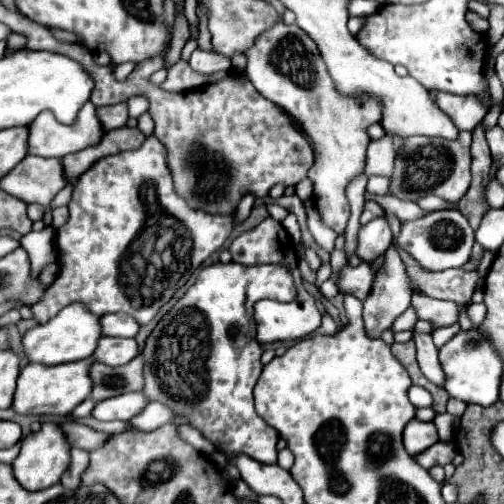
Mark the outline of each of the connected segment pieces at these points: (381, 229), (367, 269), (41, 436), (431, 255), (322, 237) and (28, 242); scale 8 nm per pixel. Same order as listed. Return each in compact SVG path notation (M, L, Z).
M386 215L380 219L372 219L370 223L362 225L358 231L358 257L362 261L374 261L376 257L384 255L384 251L392 243L392 231Z
M362 263L358 267L344 267L340 273L340 289L344 293L352 293L360 301L364 301L370 295L370 287L374 281L374 271L368 263Z
M50 421L50 423L44 423L38 433L30 433L22 439L20 453L14 459L12 469L20 487L24 487L26 491L40 491L60 483L60 477L68 469L68 463L70 463L70 445L62 435L60 425Z
M458 209L448 211L430 211L414 221L400 225L400 233L394 239L394 247L410 253L426 271L444 271L450 267L462 267L470 259L474 245L474 229L468 225L468 219Z
M308 199L308 201L306 201L306 211L308 211L308 227L310 227L310 233L312 233L314 241L316 241L324 251L332 253L332 251L334 251L336 233L322 223L322 217L320 217L316 205L314 205L314 199Z
M44 227L42 231L30 231L22 237L20 245L30 255L32 277L38 277L40 269L52 261L56 261L56 229Z

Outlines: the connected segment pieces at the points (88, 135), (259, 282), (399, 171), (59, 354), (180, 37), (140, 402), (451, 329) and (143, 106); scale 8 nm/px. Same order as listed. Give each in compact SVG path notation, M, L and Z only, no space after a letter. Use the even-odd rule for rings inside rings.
M86 103L82 107L78 119L72 125L58 123L58 119L50 111L44 111L30 125L28 153L30 155L40 155L40 157L64 157L68 153L78 153L78 151L82 151L86 147L94 147L94 143L100 143L102 141L102 135L104 133L106 133L106 129L102 127L102 123L100 123L100 119L96 115L96 105L94 103Z
M214 263L202 269L196 283L186 295L162 317L156 329L150 333L144 355L144 393L152 401L160 401L170 407L176 417L188 417L196 429L208 437L216 449L228 453L244 453L262 463L276 463L278 431L258 417L254 411L252 389L262 373L262 347L256 341L256 329L252 323L252 307L260 299L292 301L296 295L290 271L282 265L240 265L240 263Z
M460 133L460 139L448 141L442 137L410 137L396 153L394 171L390 177L390 195L406 201L416 201L422 195L438 195L446 201L460 201L470 187L470 141L472 133Z
M72 303L70 307L64 307L48 323L36 325L34 329L26 331L26 335L22 337L22 345L24 345L26 357L32 363L60 365L60 363L72 363L72 361L90 357L96 351L100 337L102 337L100 317L88 311L88 307L82 307L82 303Z
M178 15L176 23L174 23L174 33L172 33L172 49L168 53L168 67L174 65L180 59L180 51L182 51L182 47L188 39L190 39L188 21L186 21L184 15Z
M124 393L124 395L98 401L92 411L92 417L96 417L98 421L130 421L146 405L148 405L146 395Z
M454 323L454 325L448 325L448 327L438 327L436 329L436 347L442 347L446 341L450 341L456 333L460 331L460 325Z
M132 97L132 99L128 101L128 109L130 109L130 117L138 119L142 113L148 111L148 101L146 101L146 97Z

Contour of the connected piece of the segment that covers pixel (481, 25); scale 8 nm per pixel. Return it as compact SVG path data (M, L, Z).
M468 11L468 13L466 13L466 21L470 23L470 27L472 27L474 31L478 31L478 33L482 33L482 35L488 31L488 19L480 17L478 13Z

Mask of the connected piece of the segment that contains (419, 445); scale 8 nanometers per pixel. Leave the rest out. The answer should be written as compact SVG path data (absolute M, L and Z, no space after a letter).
M412 419L404 429L404 447L412 457L420 455L436 441L438 441L438 431L436 431L434 423L424 423L424 421Z

